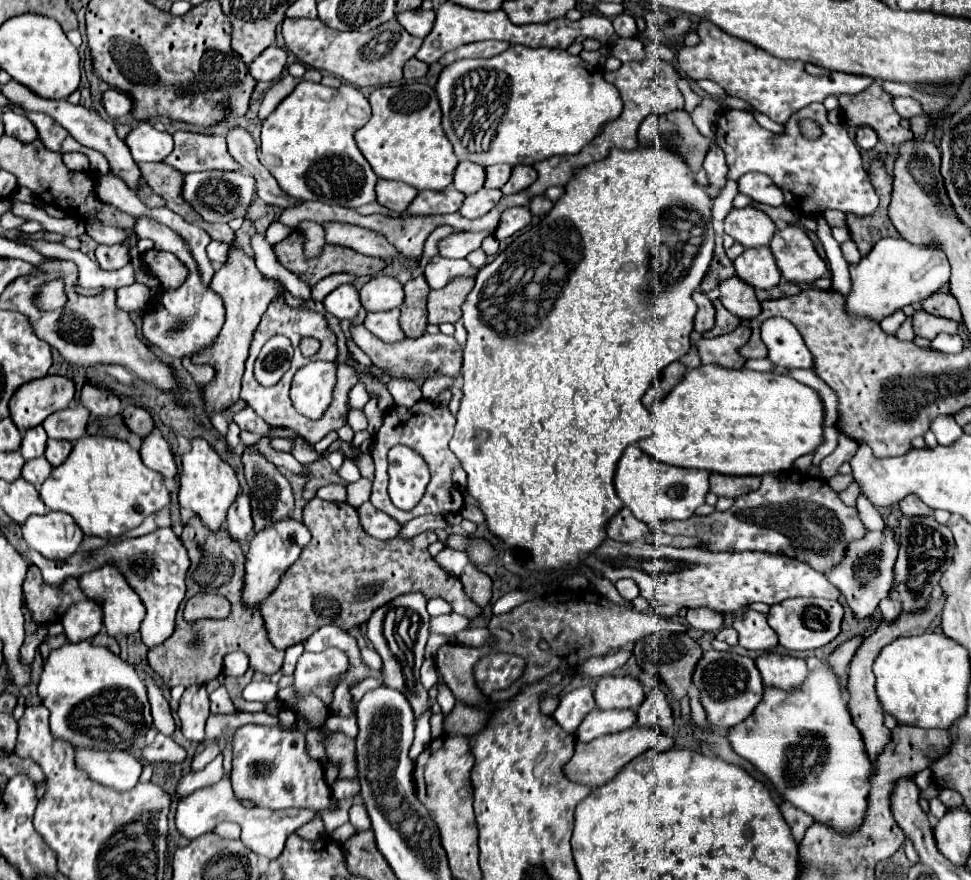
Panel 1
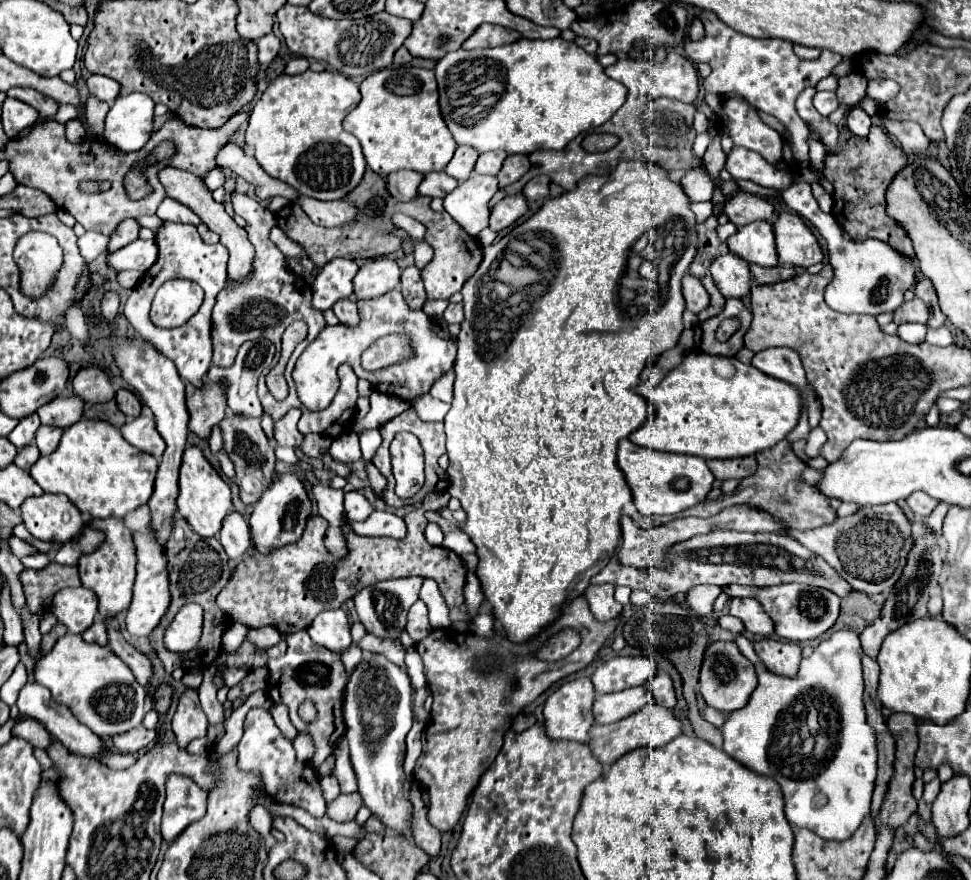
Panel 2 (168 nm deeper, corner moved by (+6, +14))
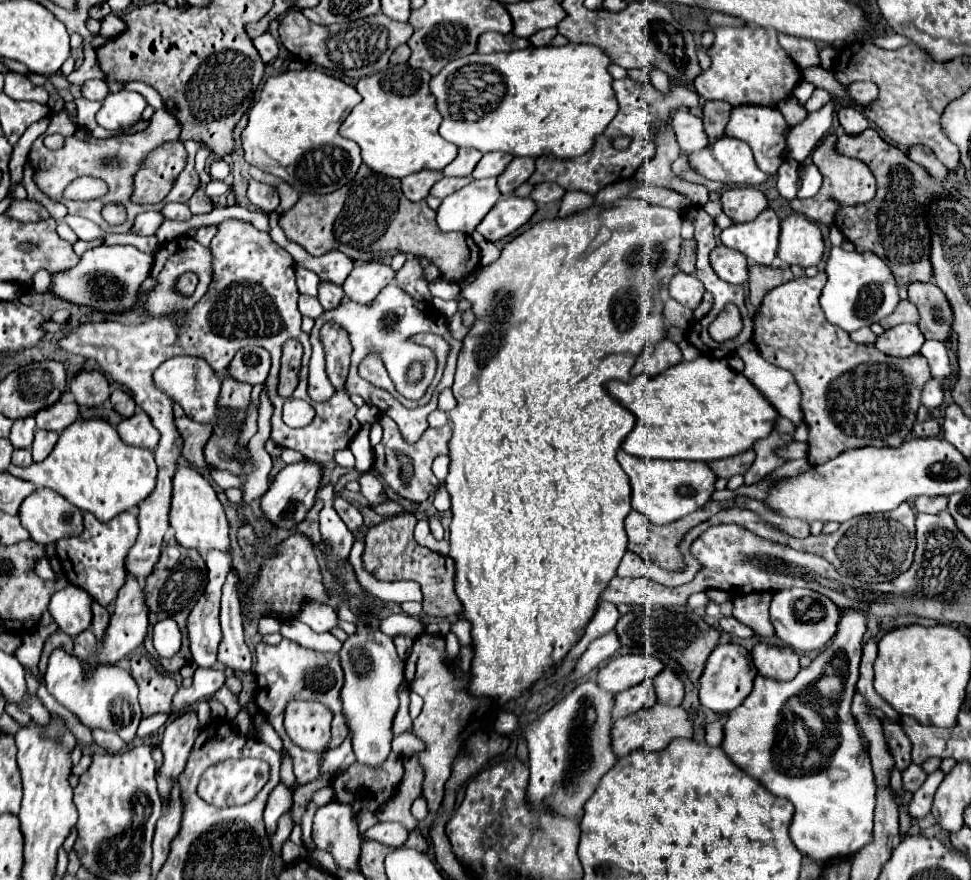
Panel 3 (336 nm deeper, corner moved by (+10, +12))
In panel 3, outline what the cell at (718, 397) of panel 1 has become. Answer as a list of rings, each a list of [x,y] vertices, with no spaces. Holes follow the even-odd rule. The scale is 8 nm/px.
[[[705,356],[693,362],[681,362],[673,368],[649,377],[646,374],[635,376],[629,382],[611,380],[605,384],[605,390],[615,398],[623,408],[635,416],[635,428],[625,438],[623,450],[631,456],[645,460],[689,460],[710,462],[719,458],[729,458],[741,454],[753,446],[755,440],[765,438],[773,430],[773,422],[779,416],[777,410],[749,386],[743,374],[729,368],[727,360],[709,360]]]

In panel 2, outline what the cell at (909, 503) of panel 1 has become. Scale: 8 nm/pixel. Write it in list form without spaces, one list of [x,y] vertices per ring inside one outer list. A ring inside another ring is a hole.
[[[913,492],[905,502],[913,510],[915,516],[929,516],[931,510],[937,506],[937,500],[929,498],[929,494],[925,492]]]

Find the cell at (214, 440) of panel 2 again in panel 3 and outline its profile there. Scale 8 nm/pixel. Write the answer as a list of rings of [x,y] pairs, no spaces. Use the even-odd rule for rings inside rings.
[[[213,470],[211,472],[211,478],[217,482],[219,488],[227,490],[227,488],[241,488],[241,478],[239,476],[233,476],[231,472],[219,472],[219,470]]]

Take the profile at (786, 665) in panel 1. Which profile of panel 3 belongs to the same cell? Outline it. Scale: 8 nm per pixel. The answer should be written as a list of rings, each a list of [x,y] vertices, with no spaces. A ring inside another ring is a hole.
[[[759,642],[753,648],[751,658],[757,672],[773,680],[791,680],[801,670],[799,656],[787,646],[773,646],[773,644]]]

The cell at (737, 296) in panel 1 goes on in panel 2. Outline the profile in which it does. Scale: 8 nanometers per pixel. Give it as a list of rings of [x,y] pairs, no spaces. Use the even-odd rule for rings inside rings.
[[[725,254],[721,258],[715,258],[709,270],[715,280],[715,286],[725,298],[743,298],[751,292],[753,280],[751,280],[749,264],[743,258]]]

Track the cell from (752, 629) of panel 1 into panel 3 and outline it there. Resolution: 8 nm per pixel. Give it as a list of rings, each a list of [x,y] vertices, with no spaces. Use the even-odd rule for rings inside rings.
[[[751,592],[745,596],[733,598],[733,616],[745,626],[753,628],[757,636],[769,638],[775,634],[769,620],[769,604],[773,592]]]

